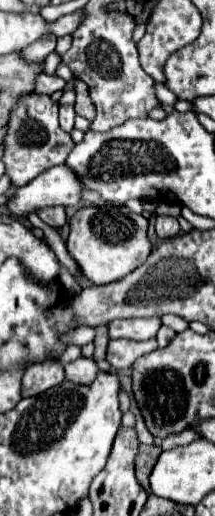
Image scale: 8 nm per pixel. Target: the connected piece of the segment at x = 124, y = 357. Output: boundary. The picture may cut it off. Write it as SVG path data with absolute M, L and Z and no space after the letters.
M110 340L106 348L106 360L114 370L124 370L134 364L138 356L150 354L158 348L156 340L146 340L146 342L136 342L136 340Z

